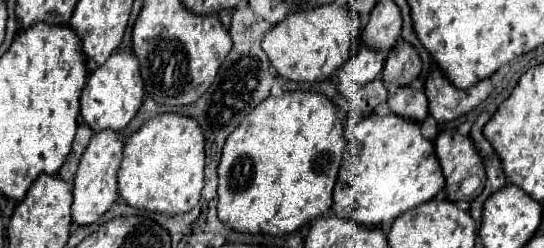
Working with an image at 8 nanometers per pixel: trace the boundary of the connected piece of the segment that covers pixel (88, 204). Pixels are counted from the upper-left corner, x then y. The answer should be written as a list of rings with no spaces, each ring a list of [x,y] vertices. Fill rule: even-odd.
[[[102,130],[92,136],[86,152],[82,154],[80,166],[74,176],[74,202],[72,202],[72,222],[78,226],[94,224],[100,216],[108,212],[108,208],[118,200],[118,168],[122,162],[124,142],[120,134],[112,134],[112,130]]]

